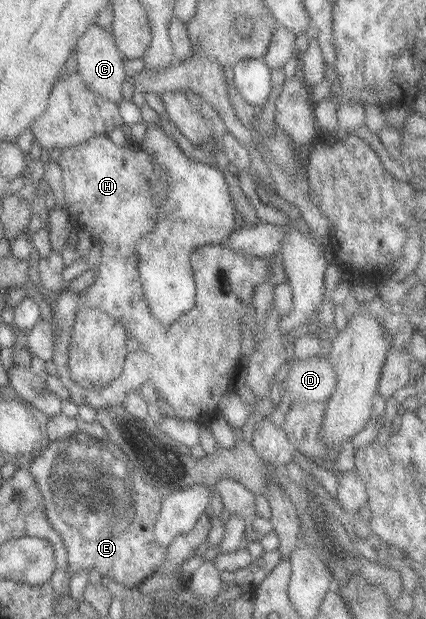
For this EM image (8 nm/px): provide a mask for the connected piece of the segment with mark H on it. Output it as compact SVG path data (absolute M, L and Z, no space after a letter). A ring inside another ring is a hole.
M95 135L81 144L60 149L55 156L55 161L61 169L60 186L65 201L64 210L69 215L72 225L86 230L91 244L99 247L99 264L97 263L96 271L88 286L82 291L73 288L63 290L55 301L49 301L52 326L56 334L51 362L55 366L55 376L68 392L67 398L77 405L88 408L109 408L121 405L127 395L138 392L145 383L151 383L153 391L165 400L165 410L171 416L195 421L201 414L213 412L219 398L230 392L231 376L241 354L241 332L245 328L243 316L251 305L254 288L272 276L269 258L235 254L230 248L225 248L221 244L196 246L187 256L188 270L194 278L194 305L191 311L183 313L171 325L158 326L157 322L153 321L145 300L141 298L141 285L137 286L134 244L156 221L156 210L164 199L166 189L164 174L154 172L150 156L140 146L131 143L116 146L106 135ZM80 306L102 311L119 322L124 331L127 331L127 335L133 336L133 339L139 343L137 352L126 353L121 373L113 378L113 381L103 384L101 388L83 388L75 384L69 376L67 346L73 318Z

